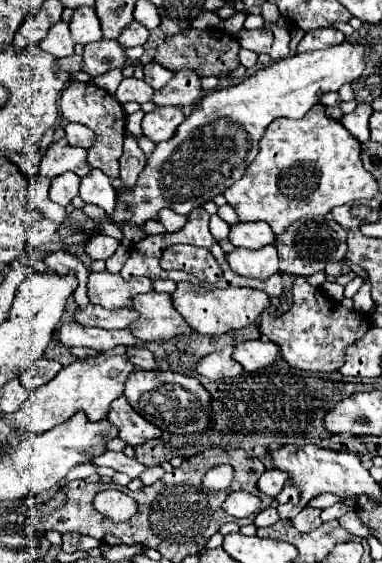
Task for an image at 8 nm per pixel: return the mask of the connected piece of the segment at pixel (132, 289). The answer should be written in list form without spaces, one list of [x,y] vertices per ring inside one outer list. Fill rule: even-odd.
[[[103,270],[103,272],[89,272],[87,296],[93,304],[117,310],[117,308],[131,308],[131,298],[151,288],[153,286],[149,278],[123,280],[121,274],[111,274]]]

